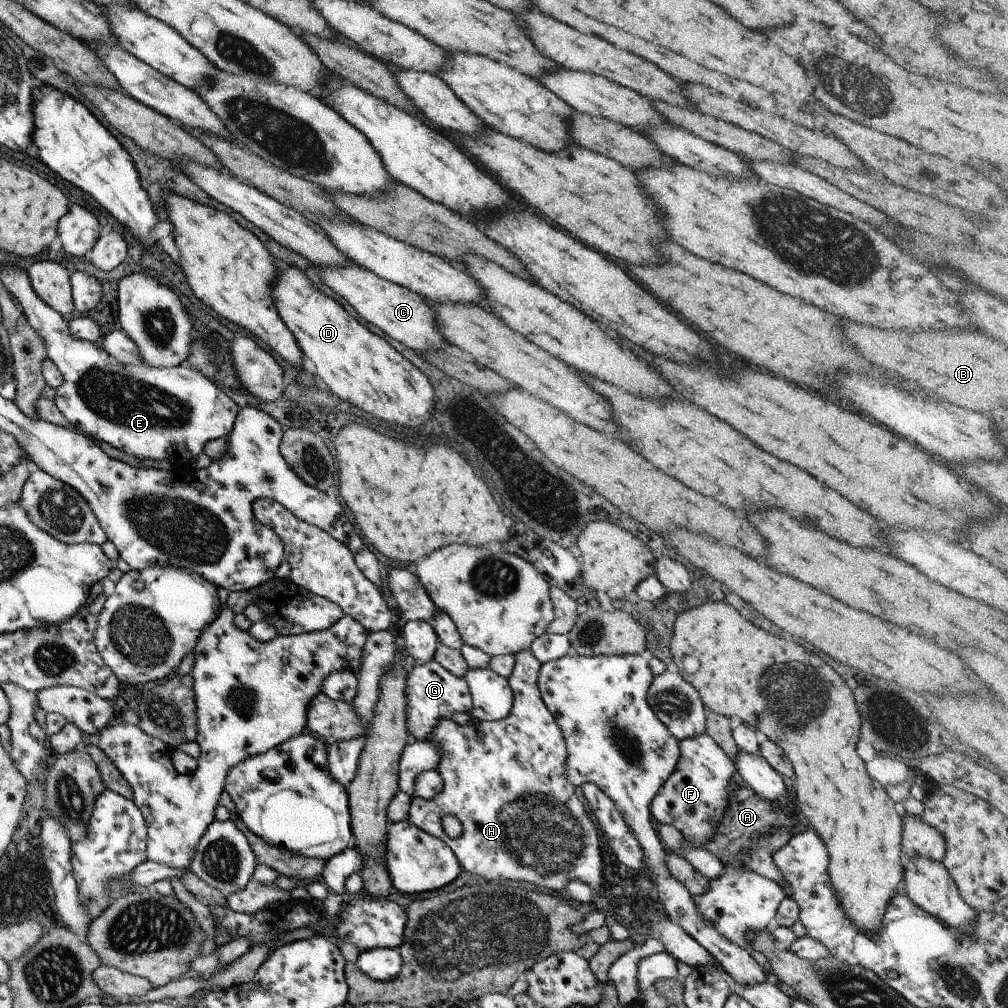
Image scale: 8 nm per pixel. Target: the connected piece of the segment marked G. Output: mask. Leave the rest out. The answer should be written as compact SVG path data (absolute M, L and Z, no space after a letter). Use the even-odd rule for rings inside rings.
M431 659L426 663L417 663L406 676L405 696L406 729L412 742L428 738L438 718L450 718L453 712L469 714L472 700L464 677L458 677L445 670L438 662Z

